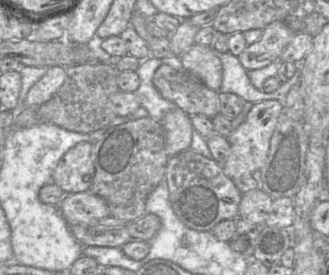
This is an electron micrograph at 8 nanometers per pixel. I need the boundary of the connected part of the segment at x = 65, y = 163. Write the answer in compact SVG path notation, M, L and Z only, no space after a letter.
M80 142L62 156L51 182L68 195L90 190L94 176L93 144Z

